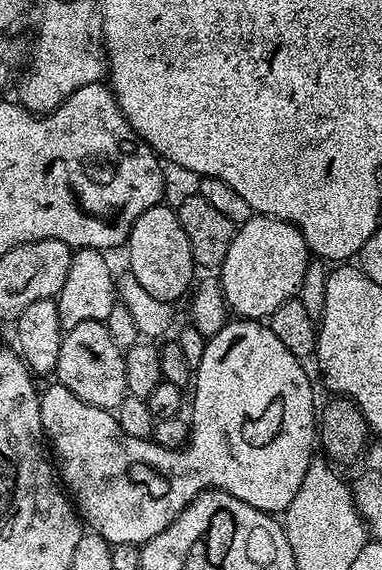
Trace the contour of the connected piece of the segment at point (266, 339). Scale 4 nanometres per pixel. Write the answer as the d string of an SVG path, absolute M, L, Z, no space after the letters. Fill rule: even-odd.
M242 318L232 319L227 322L219 333L209 337L205 346L205 354L201 354L201 362L193 372L193 389L195 397L190 397L189 412L189 435L186 444L182 448L162 448L154 440L139 439L131 437L123 432L119 421L108 409L89 406L77 398L77 394L72 392L58 382L52 382L47 389L42 389L39 397L41 406L41 426L46 443L53 453L54 463L57 465L57 476L61 481L62 487L69 493L70 499L77 502L78 511L85 521L86 527L105 538L111 544L137 544L144 545L148 540L153 539L161 530L168 528L174 520L185 510L185 506L195 496L204 490L215 489L220 492L233 494L233 498L241 498L241 502L249 502L262 512L272 514L282 514L286 512L289 502L293 502L293 494L301 486L301 478L305 478L305 470L309 470L309 462L313 458L311 452L317 448L317 404L315 408L315 392L311 389L311 380L307 377L307 372L302 368L300 357L289 354L285 350L285 345L277 339L277 334L266 324L257 320L245 320Z

